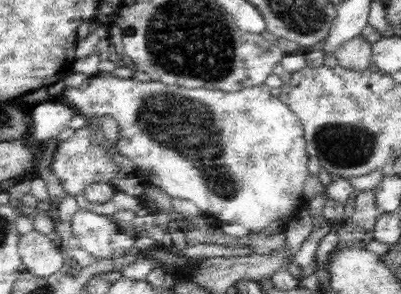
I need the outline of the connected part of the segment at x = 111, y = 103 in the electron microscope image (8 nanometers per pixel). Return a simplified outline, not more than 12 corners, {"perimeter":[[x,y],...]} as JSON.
{"perimeter":[[110,73],[66,104],[121,126],[163,200],[259,231],[301,211],[298,115]]}

